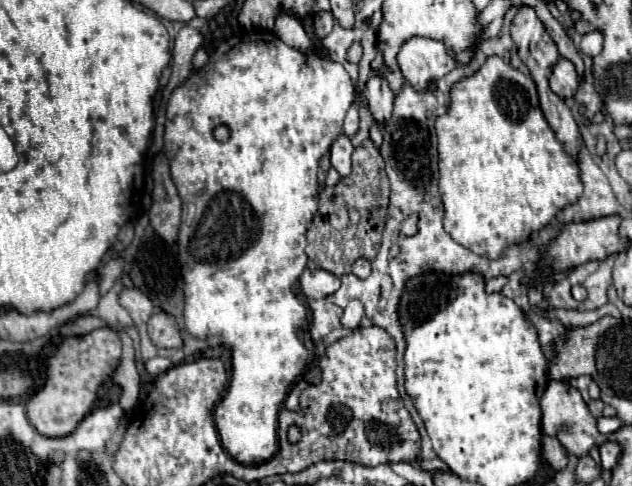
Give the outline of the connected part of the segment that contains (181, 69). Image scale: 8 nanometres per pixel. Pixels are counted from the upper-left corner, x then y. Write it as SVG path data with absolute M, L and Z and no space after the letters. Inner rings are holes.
M187 24L179 30L173 46L173 72L165 90L175 90L193 70L191 60L197 48L203 44L203 34L195 28L187 28Z

